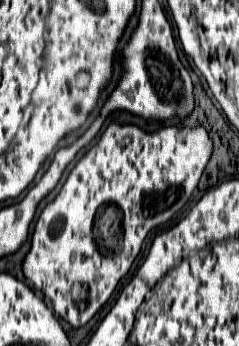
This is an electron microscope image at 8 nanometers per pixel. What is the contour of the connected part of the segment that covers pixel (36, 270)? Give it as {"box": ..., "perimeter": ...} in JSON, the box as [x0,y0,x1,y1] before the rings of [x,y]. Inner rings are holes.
{"box":[21,120,213,328],"perimeter":[[[113,120],[107,128],[105,128],[105,132],[101,134],[101,138],[99,138],[99,142],[95,144],[95,146],[91,146],[89,150],[87,150],[87,154],[83,154],[83,158],[73,166],[73,170],[69,172],[69,176],[67,176],[67,180],[65,180],[65,184],[61,186],[61,190],[59,190],[59,194],[57,194],[57,198],[53,200],[53,202],[49,202],[43,210],[41,210],[41,214],[39,214],[39,218],[37,218],[37,222],[35,222],[35,230],[33,230],[33,236],[31,236],[31,248],[29,248],[29,252],[27,252],[27,256],[25,256],[25,260],[23,260],[23,264],[21,264],[21,268],[23,268],[23,274],[25,274],[25,278],[39,290],[39,292],[43,292],[43,296],[49,300],[49,304],[51,304],[51,308],[53,308],[53,312],[61,318],[61,320],[65,320],[71,328],[81,328],[81,326],[85,326],[97,312],[99,312],[99,308],[111,298],[111,294],[113,294],[113,290],[117,288],[117,284],[119,284],[119,280],[129,272],[129,268],[131,268],[131,264],[133,264],[133,260],[137,258],[137,254],[139,254],[139,250],[141,250],[141,244],[143,244],[143,240],[147,238],[147,234],[153,230],[153,228],[157,228],[157,226],[161,226],[161,224],[165,224],[165,222],[169,222],[171,218],[173,218],[173,214],[177,214],[185,204],[187,204],[187,200],[191,198],[191,194],[193,194],[193,190],[197,188],[197,184],[199,184],[199,178],[201,178],[201,174],[203,174],[203,170],[207,168],[207,164],[209,164],[209,160],[211,160],[211,154],[213,154],[213,140],[211,140],[211,136],[209,136],[209,132],[205,130],[205,126],[197,126],[197,128],[189,128],[189,126],[177,126],[177,124],[171,124],[171,126],[161,126],[159,130],[153,130],[153,132],[147,132],[147,130],[143,130],[143,128],[139,128],[137,124],[119,124],[117,120]],[[109,204],[115,204],[119,210],[121,210],[121,214],[123,214],[123,228],[121,228],[121,232],[123,232],[123,240],[121,240],[121,234],[117,234],[117,224],[119,224],[119,218],[115,218],[117,216],[117,208],[115,206],[109,206]],[[115,234],[117,234],[117,244],[119,244],[119,248],[121,250],[117,250],[117,252],[113,252],[113,250],[105,250],[105,248],[97,248],[97,244],[101,246],[101,244],[107,244],[107,246],[115,246]],[[63,240],[65,240],[65,244],[67,244],[67,252],[61,252],[61,244],[63,244]],[[75,282],[79,282],[79,284],[83,284],[85,288],[87,288],[87,300],[85,300],[85,308],[83,308],[83,312],[73,304],[73,296],[71,296],[71,288],[73,288],[73,284]]]}

